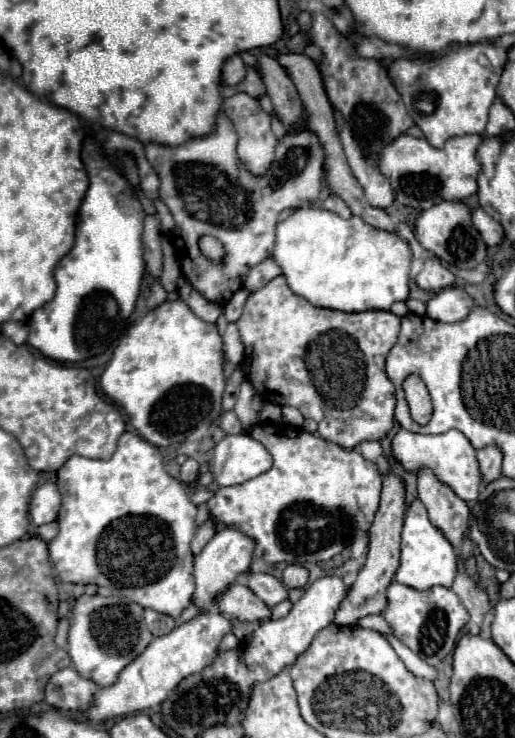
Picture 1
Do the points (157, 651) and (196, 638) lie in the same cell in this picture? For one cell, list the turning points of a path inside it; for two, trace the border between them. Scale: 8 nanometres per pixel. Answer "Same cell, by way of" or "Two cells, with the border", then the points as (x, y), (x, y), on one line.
Same cell, by way of (171, 643)

